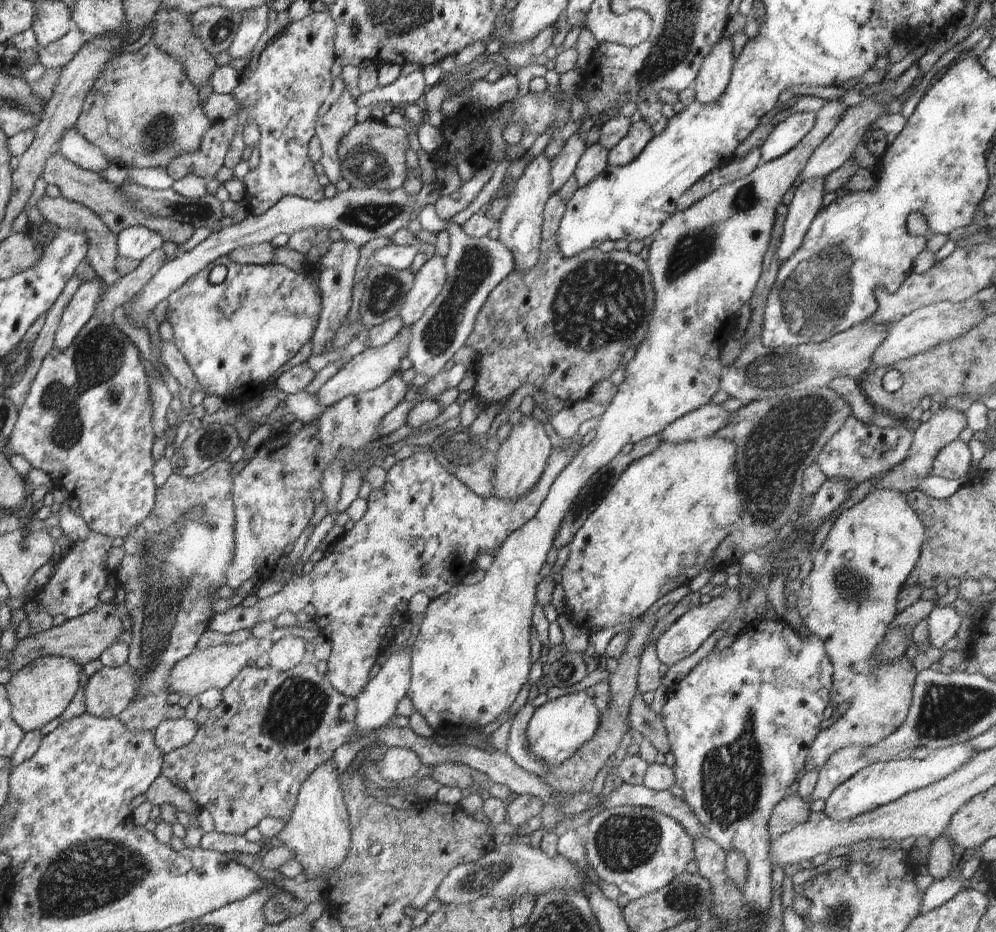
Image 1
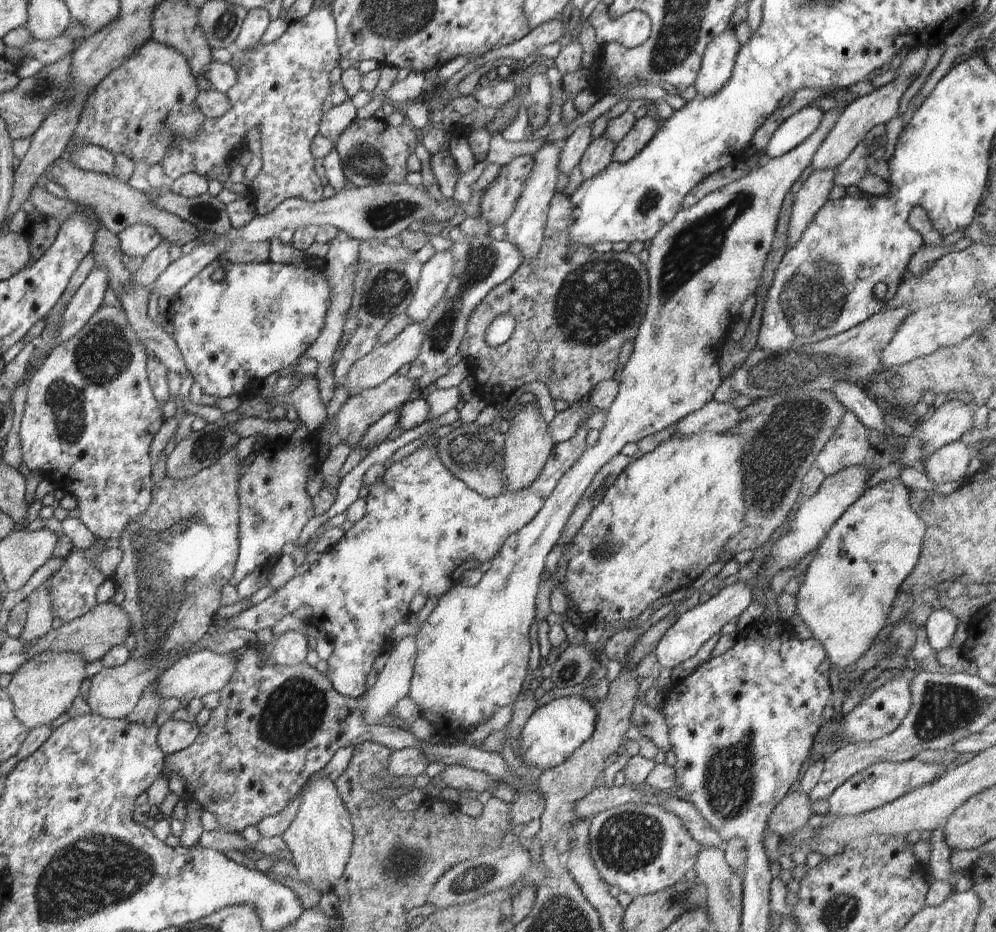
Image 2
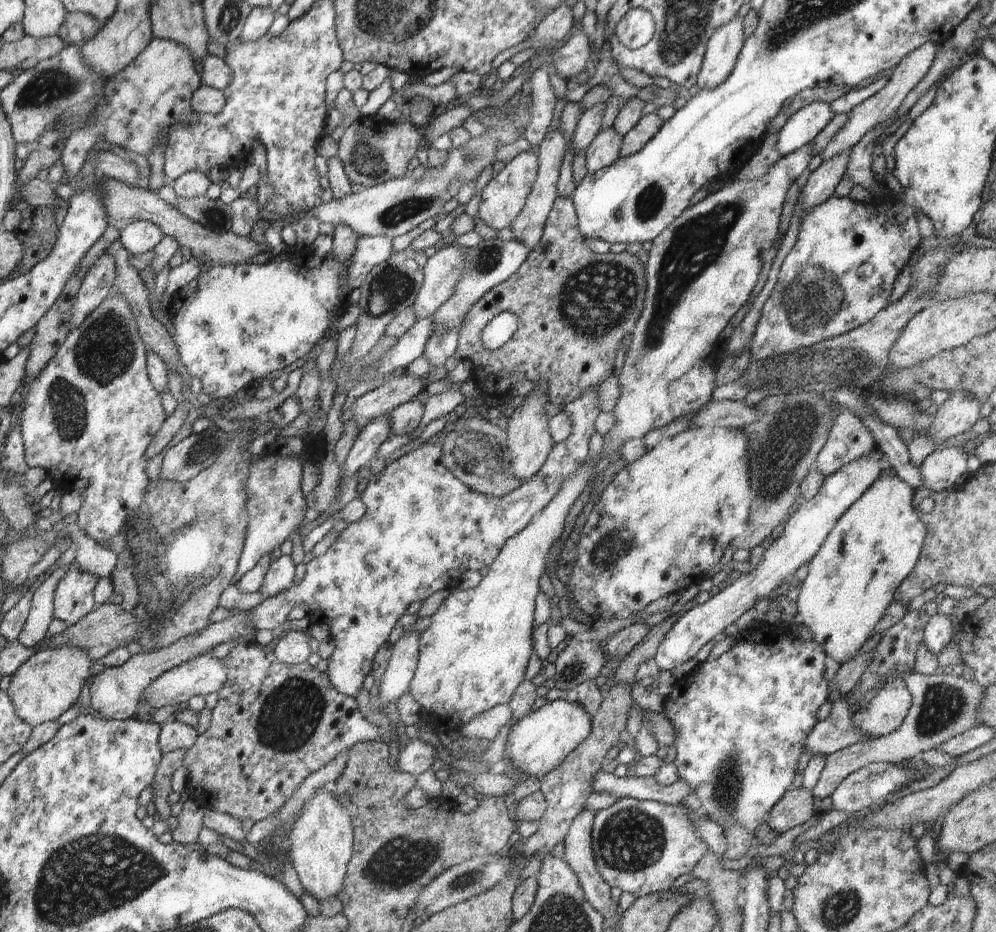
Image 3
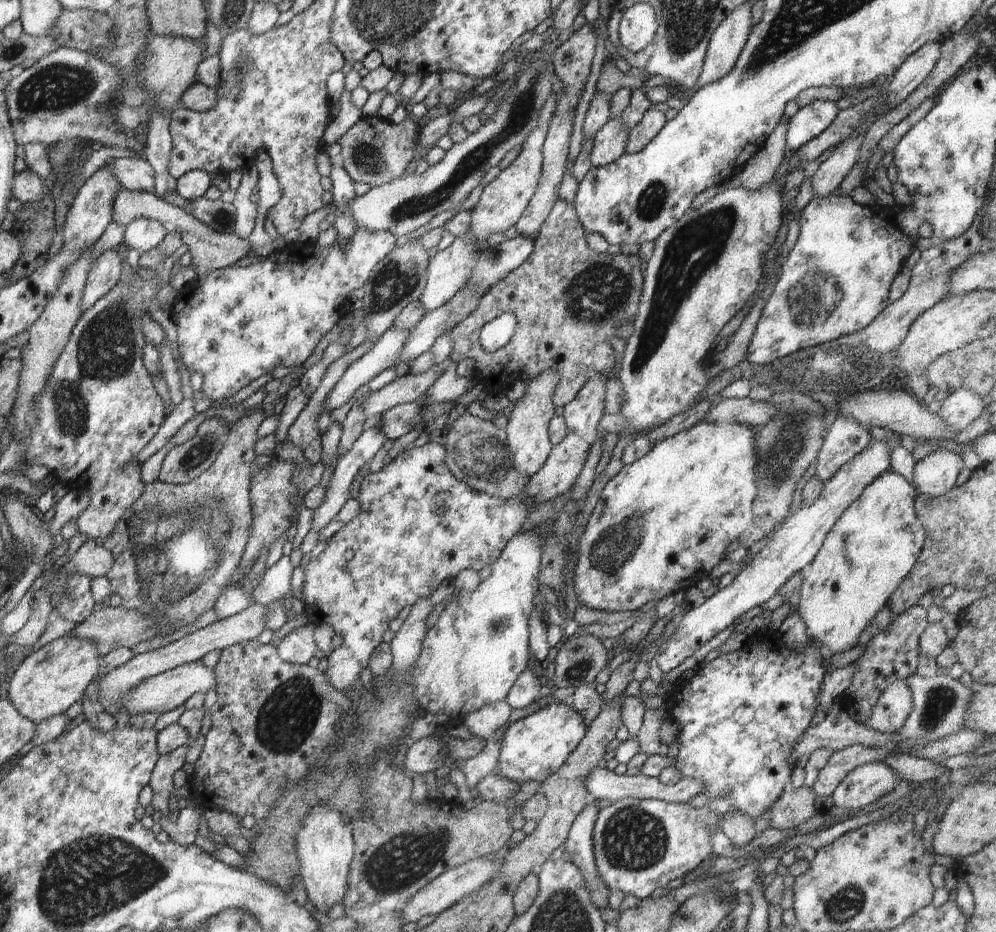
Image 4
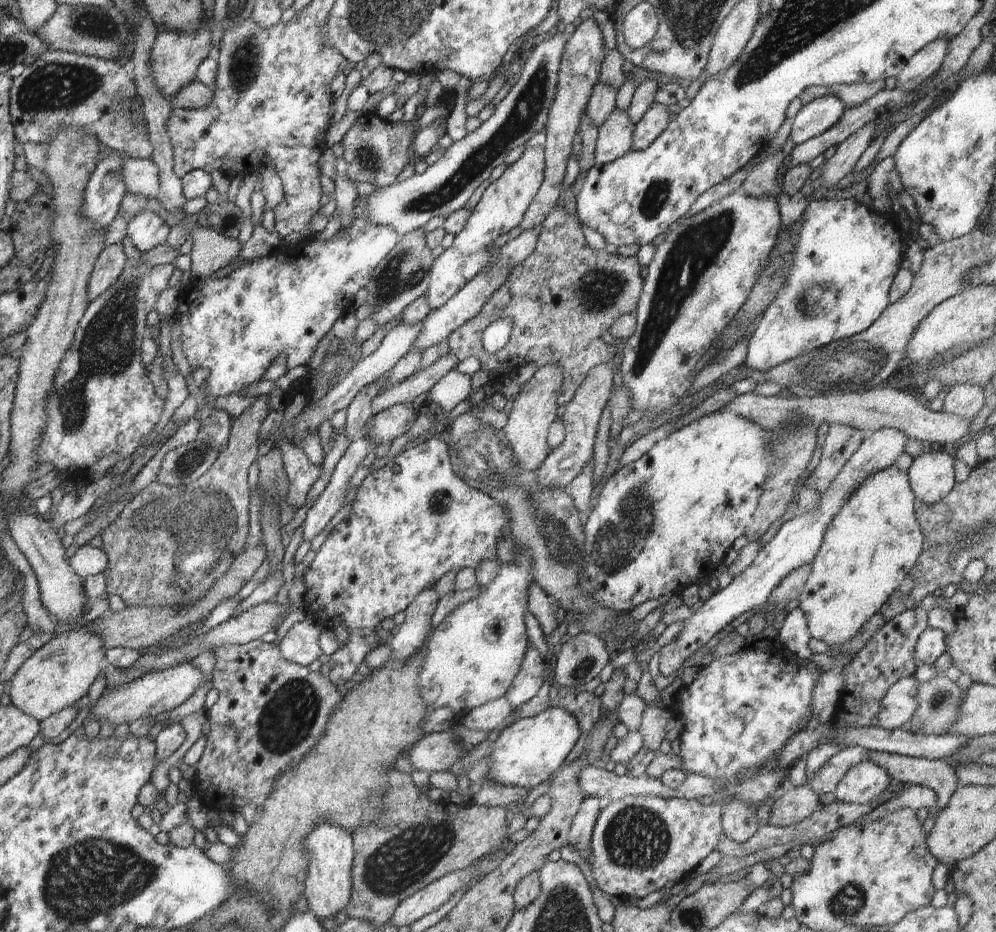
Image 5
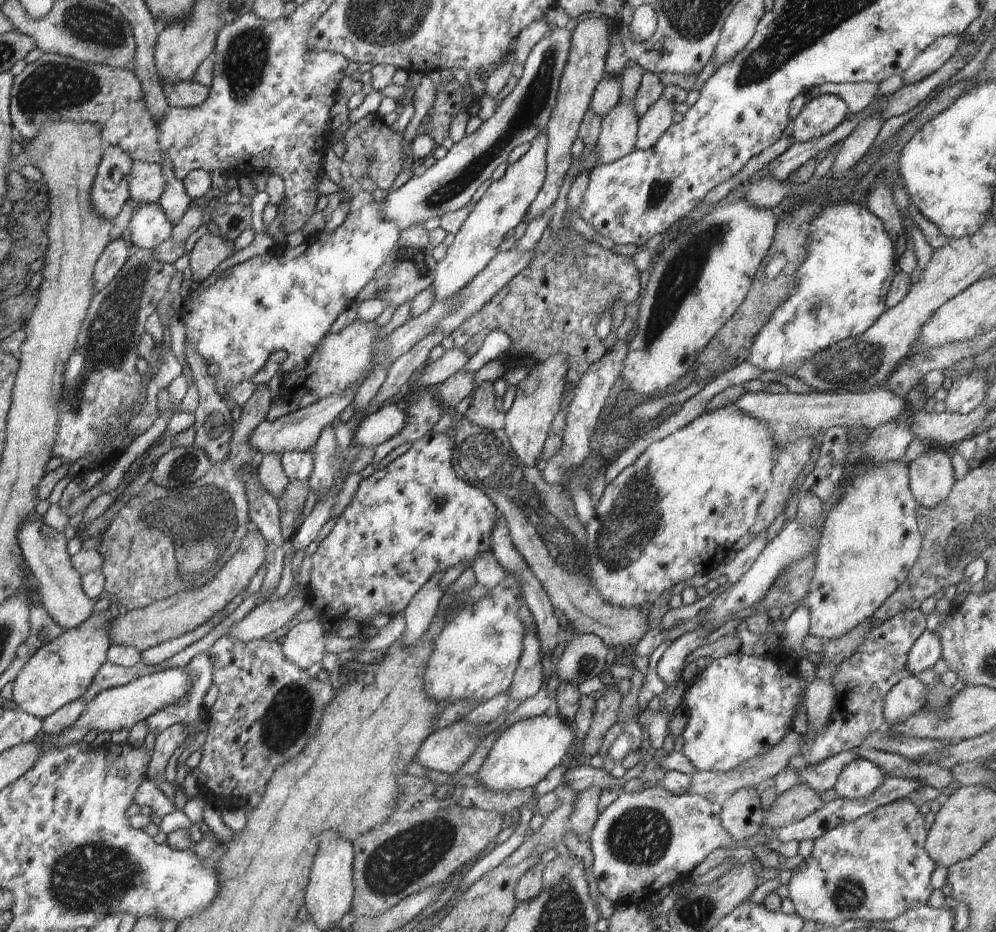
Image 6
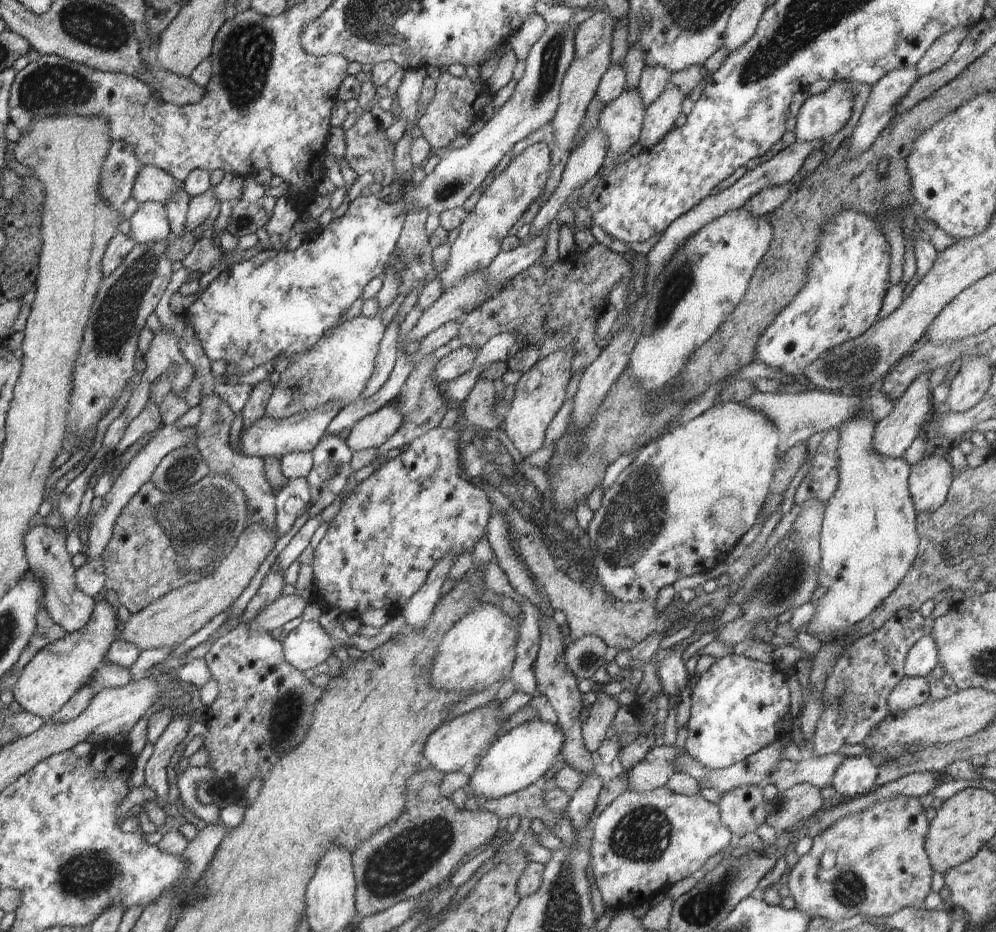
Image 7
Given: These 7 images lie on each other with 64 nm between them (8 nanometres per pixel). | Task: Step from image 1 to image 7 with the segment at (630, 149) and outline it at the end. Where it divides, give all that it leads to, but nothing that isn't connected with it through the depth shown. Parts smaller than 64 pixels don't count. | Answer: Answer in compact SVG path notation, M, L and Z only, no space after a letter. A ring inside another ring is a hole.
M670 84L645 108L642 134L639 138L644 149L651 149L658 144L666 132L675 126L674 122L682 112L682 102L686 97L678 86Z

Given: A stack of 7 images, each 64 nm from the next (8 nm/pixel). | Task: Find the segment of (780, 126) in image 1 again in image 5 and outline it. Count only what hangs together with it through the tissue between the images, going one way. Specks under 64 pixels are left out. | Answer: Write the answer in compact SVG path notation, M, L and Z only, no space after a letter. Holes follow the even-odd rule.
M835 95L819 97L802 105L793 118L790 133L792 142L798 145L824 134L844 116L845 110L842 101Z

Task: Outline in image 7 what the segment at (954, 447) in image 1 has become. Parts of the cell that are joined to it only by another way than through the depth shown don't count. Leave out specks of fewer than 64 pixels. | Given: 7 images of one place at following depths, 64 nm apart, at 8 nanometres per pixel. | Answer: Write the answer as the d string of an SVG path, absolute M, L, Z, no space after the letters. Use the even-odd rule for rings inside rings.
M929 450L920 462L910 467L910 498L916 514L936 512L944 504L954 472L954 467L948 461Z

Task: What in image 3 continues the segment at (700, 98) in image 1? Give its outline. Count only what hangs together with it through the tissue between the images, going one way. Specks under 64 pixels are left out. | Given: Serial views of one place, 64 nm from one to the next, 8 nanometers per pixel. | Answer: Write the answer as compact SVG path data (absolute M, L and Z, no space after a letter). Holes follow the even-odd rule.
M736 14L712 33L697 76L698 88L712 90L730 76L746 40L743 21L744 16Z

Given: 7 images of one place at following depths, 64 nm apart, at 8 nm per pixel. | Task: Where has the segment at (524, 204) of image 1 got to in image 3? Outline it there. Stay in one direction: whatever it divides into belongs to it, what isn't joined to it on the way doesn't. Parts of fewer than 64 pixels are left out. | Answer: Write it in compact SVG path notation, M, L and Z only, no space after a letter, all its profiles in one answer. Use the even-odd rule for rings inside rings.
M561 126L557 130L547 130L546 136L540 143L538 150L538 174L536 174L536 182L532 186L532 192L526 198L526 204L522 208L520 216L509 226L512 234L514 234L514 239L522 242L522 244L526 244L526 248L530 251L538 246L538 242L542 238L544 225L552 210L552 205L556 197L558 197L556 194L556 186L560 174L560 166L562 166L562 160L564 160L565 154L566 141Z

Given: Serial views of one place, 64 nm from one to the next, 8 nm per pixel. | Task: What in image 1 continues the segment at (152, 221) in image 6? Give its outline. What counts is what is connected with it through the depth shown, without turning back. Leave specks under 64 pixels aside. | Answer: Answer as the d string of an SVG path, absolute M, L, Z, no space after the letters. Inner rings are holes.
M140 225L129 226L117 234L118 254L132 260L144 260L164 242L161 234Z

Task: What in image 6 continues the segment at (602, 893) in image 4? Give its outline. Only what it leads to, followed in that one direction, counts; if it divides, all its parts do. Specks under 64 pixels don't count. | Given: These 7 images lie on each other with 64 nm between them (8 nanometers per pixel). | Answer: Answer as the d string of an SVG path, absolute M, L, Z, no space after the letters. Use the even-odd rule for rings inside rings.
M588 788L584 792L577 792L574 810L570 814L571 830L582 840L587 841L596 818L598 818L598 799L601 795L600 788Z

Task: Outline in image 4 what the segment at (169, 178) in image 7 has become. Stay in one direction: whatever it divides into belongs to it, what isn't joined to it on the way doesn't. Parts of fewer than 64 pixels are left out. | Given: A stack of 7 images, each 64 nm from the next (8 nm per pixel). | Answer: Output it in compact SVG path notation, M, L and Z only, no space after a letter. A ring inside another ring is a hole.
M142 157L113 159L106 168L118 178L120 185L132 192L155 194L154 168Z

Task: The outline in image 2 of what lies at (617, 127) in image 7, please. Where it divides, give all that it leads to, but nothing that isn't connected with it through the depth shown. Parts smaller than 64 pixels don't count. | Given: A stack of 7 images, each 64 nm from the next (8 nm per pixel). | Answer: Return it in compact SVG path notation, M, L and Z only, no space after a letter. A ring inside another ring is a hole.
M600 136L600 138L594 139L578 163L582 178L599 175L609 164L612 164L614 150L616 150L616 144L610 142L610 138Z

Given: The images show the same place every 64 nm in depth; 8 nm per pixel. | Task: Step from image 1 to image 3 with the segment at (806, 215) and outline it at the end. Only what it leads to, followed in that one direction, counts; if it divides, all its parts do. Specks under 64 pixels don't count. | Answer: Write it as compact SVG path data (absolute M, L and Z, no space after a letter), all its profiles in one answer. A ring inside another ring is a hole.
M852 148L830 158L830 160L824 160L818 168L812 171L799 196L803 213L810 212L814 206L835 196L836 186L846 176L850 152L852 152Z

